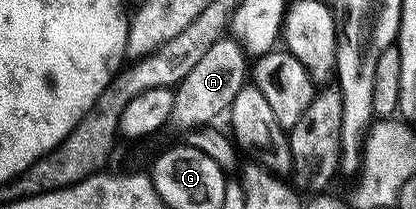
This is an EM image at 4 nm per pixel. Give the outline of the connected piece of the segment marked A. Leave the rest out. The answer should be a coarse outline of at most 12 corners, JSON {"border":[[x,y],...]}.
{"border":[[220,37],[176,86],[172,124],[208,126],[250,76],[241,41]]}

